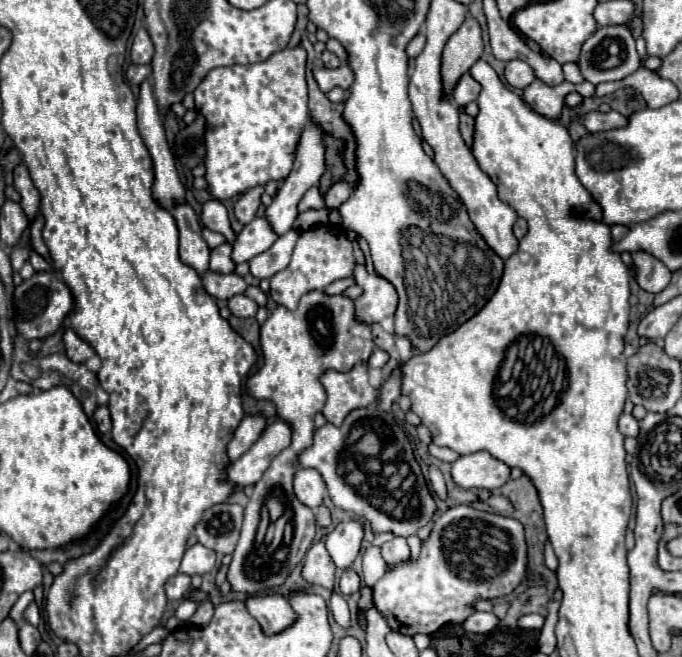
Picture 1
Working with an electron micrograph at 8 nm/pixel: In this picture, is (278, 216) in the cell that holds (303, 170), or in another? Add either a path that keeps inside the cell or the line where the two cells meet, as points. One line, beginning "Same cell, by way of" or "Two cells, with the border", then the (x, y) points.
Same cell, by way of (292, 199), (275, 210)

